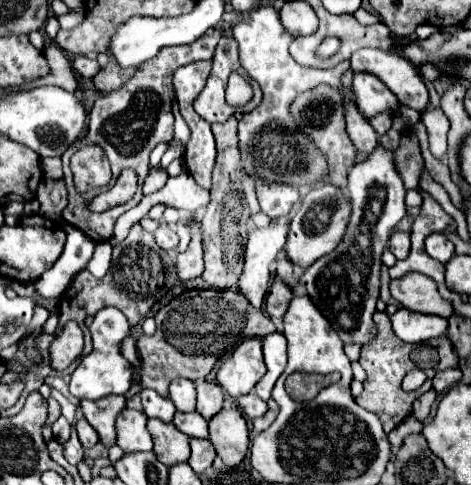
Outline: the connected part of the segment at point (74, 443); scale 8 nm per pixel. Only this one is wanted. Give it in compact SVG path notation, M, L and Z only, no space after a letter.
M75 428L71 430L71 438L69 438L63 446L65 446L65 458L67 458L73 466L79 464L79 460L83 460L83 446L81 446L81 442L79 442L79 438L77 438Z

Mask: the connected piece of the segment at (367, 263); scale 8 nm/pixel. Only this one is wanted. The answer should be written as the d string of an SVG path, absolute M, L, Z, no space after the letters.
M377 146L367 162L355 164L349 172L351 218L341 244L327 256L311 264L299 278L307 296L337 330L339 338L349 344L365 346L377 336L373 322L375 302L381 288L381 256L389 246L389 236L405 216L405 186L393 164L393 152Z

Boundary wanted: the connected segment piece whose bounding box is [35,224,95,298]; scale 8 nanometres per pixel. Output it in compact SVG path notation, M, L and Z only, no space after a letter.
M65 224L63 230L67 232L67 244L61 258L35 282L35 290L41 292L43 298L59 298L71 284L73 276L81 272L93 256L95 242L87 238L87 234L71 224Z

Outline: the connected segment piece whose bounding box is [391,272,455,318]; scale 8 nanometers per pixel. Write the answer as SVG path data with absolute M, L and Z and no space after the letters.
M411 272L399 280L391 280L391 294L399 300L401 306L423 312L423 314L437 314L443 318L451 318L455 314L453 304L437 292L437 286L431 278Z

